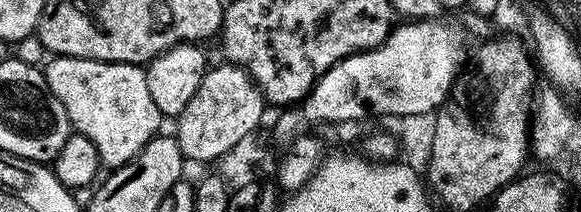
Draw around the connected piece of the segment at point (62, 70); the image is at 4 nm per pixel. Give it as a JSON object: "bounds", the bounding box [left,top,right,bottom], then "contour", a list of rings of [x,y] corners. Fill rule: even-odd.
{"bounds":[44,56,164,169],"contour":[[[54,56],[44,64],[46,81],[70,119],[71,129],[88,138],[107,169],[127,164],[153,136],[159,135],[158,123],[164,120],[148,90],[145,67],[113,64],[75,56]]]}

